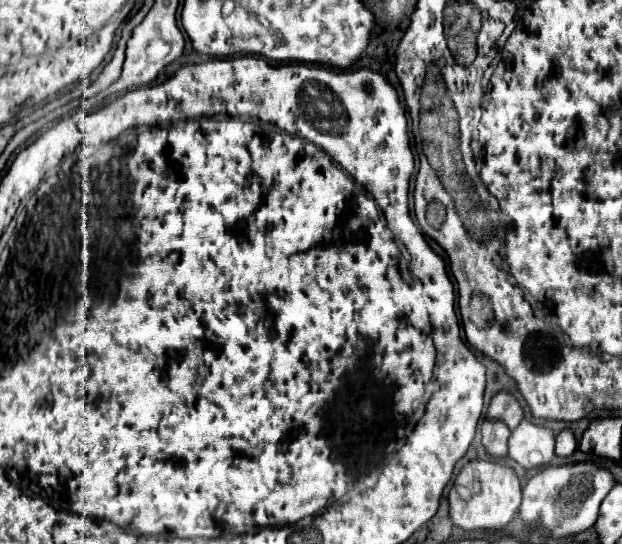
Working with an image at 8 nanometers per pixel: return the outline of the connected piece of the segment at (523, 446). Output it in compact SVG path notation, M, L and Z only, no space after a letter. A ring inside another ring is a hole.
M521 420L509 436L509 456L525 468L545 466L553 460L555 436L547 426L535 426L529 420Z

